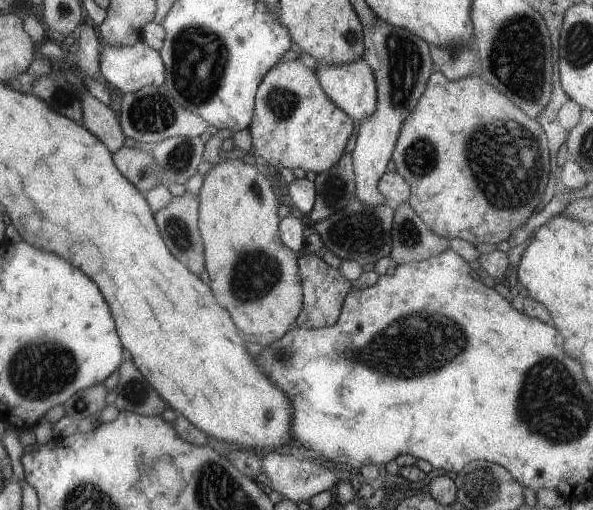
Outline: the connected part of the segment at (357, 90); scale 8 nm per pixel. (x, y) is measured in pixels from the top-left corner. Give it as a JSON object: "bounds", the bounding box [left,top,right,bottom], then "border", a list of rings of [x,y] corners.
{"bounds":[313,58,376,120],"border":[[[361,58],[353,62],[330,65],[313,64],[318,83],[327,98],[341,109],[349,118],[361,120],[367,118],[376,107],[376,84],[373,69]]]}

